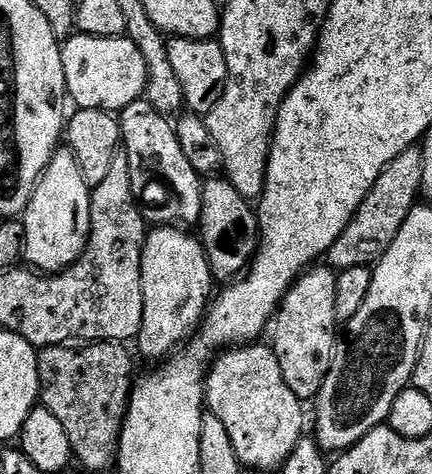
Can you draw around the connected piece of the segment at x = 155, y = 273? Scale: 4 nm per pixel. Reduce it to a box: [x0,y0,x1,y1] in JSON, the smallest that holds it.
[135,226,215,362]

